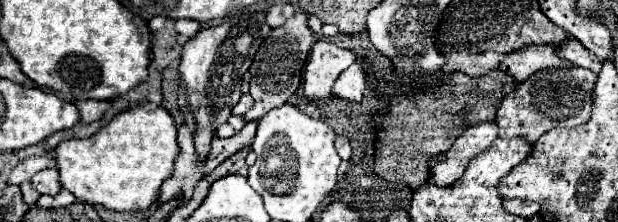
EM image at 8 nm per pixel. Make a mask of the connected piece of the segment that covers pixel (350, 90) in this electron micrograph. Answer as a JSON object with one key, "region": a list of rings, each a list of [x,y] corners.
{"region":[[[355,62],[347,70],[343,70],[333,86],[335,96],[353,100],[353,102],[359,102],[363,98],[363,90],[365,90],[365,74],[363,74],[363,66],[359,62]]]}

